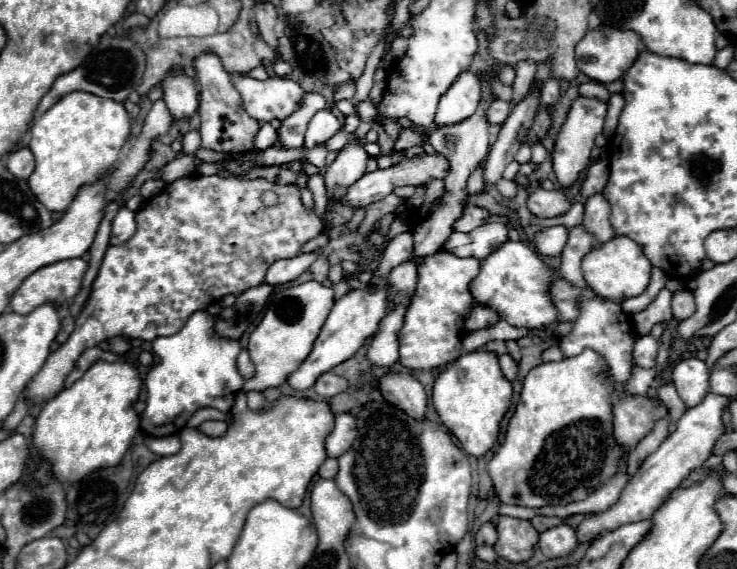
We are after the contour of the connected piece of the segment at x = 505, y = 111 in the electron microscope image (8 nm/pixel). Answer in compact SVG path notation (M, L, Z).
M493 100L487 108L487 122L489 124L503 124L503 120L509 116L509 102L505 100Z

